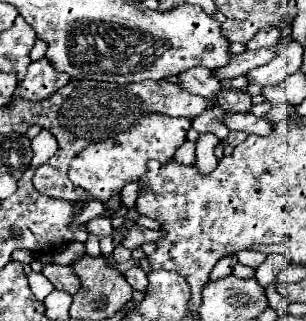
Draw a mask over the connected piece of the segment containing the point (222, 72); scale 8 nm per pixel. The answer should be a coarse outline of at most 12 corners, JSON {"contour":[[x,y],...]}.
{"contour":[[286,45],[232,55],[224,69],[214,69],[218,81],[246,75],[250,69],[272,61]]}

